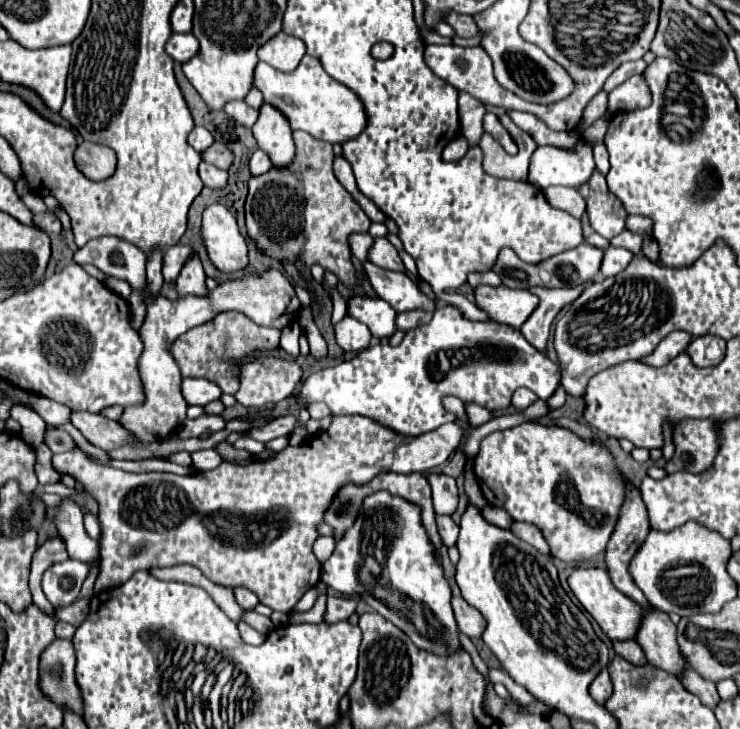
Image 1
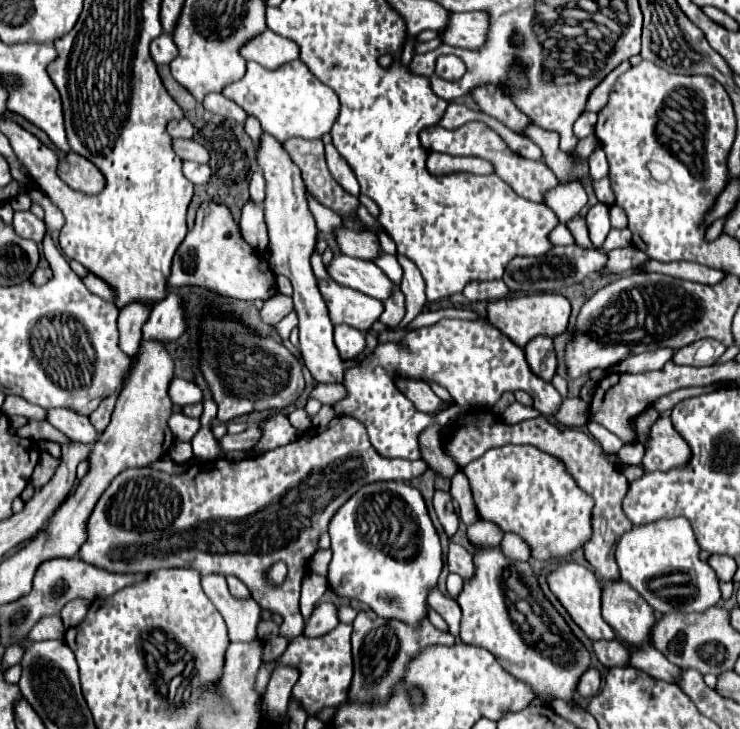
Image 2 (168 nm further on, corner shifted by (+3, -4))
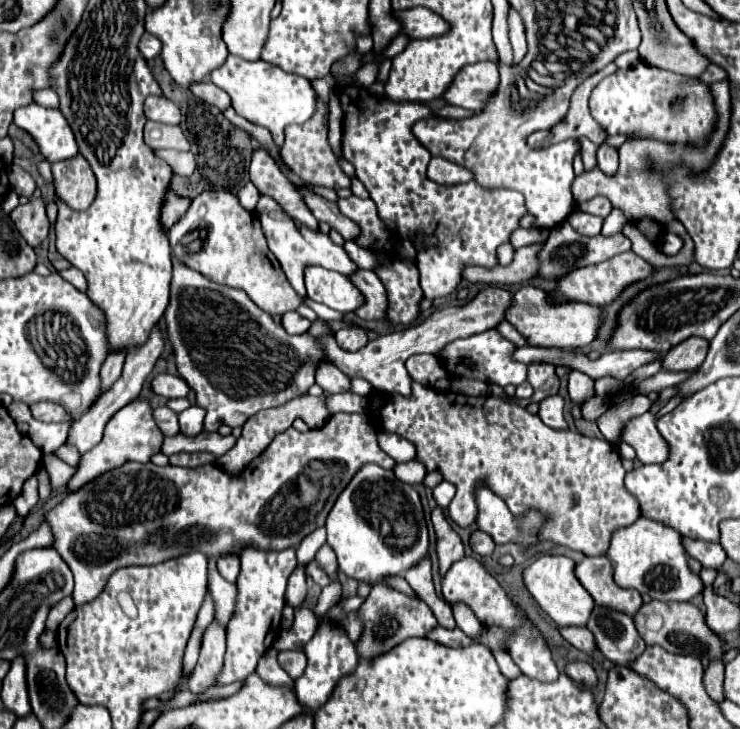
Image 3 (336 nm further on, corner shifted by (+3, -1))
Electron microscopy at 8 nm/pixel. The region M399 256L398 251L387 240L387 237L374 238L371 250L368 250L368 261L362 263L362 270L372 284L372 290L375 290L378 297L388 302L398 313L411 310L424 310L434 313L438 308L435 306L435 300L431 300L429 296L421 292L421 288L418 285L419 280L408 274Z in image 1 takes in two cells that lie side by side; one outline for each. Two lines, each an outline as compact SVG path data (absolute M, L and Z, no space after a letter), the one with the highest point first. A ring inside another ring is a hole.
M374 238L371 250L368 250L368 261L372 264L380 266L381 269L392 270L399 273L406 273L406 268L403 265L399 253L394 248L393 244L384 238Z
M371 261L362 263L364 275L372 284L372 290L379 298L388 302L396 312L411 310L424 310L432 313L438 308L435 300L421 292L419 280L408 272L399 273L392 270L381 269Z

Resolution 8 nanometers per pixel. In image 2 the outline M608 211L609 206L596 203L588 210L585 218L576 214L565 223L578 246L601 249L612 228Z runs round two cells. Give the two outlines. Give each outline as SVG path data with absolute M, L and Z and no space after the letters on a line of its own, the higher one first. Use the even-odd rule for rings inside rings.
M596 203L588 210L585 216L589 238L592 244L601 249L602 243L605 242L607 234L610 233L612 226L610 225L610 217L608 214L609 206L602 203Z
M576 214L573 218L570 218L565 225L569 228L568 230L570 230L570 233L573 235L575 243L578 244L578 246L582 246L583 248L596 248L589 238L590 234L585 218Z

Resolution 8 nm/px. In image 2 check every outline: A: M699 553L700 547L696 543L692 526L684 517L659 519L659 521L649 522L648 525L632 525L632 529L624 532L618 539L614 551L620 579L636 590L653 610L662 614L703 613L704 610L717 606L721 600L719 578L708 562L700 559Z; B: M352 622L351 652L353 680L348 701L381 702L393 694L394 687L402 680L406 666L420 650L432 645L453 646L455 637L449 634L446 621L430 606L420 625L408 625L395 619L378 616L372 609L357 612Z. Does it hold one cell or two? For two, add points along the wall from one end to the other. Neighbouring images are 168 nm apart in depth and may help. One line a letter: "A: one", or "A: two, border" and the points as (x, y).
A: one
B: two, border (426, 617), (435, 627), (448, 632)

